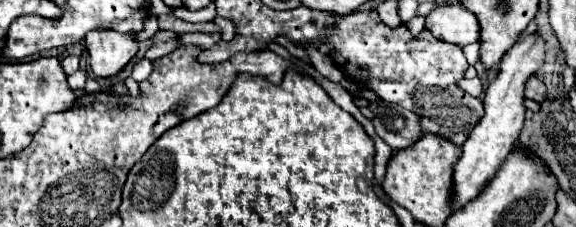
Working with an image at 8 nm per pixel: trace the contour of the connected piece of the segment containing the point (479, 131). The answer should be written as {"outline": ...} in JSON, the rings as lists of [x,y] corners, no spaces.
{"outline":[[[529,34],[521,42],[517,42],[501,60],[497,78],[487,86],[485,90],[485,114],[479,120],[479,124],[471,130],[469,138],[463,144],[463,156],[455,164],[455,192],[453,192],[453,210],[465,206],[469,200],[473,200],[479,190],[491,180],[491,176],[497,172],[499,164],[507,158],[507,154],[513,150],[513,144],[519,138],[519,132],[523,128],[525,120],[525,84],[527,78],[531,78],[535,72],[541,70],[545,62],[545,40],[541,34]]]}

